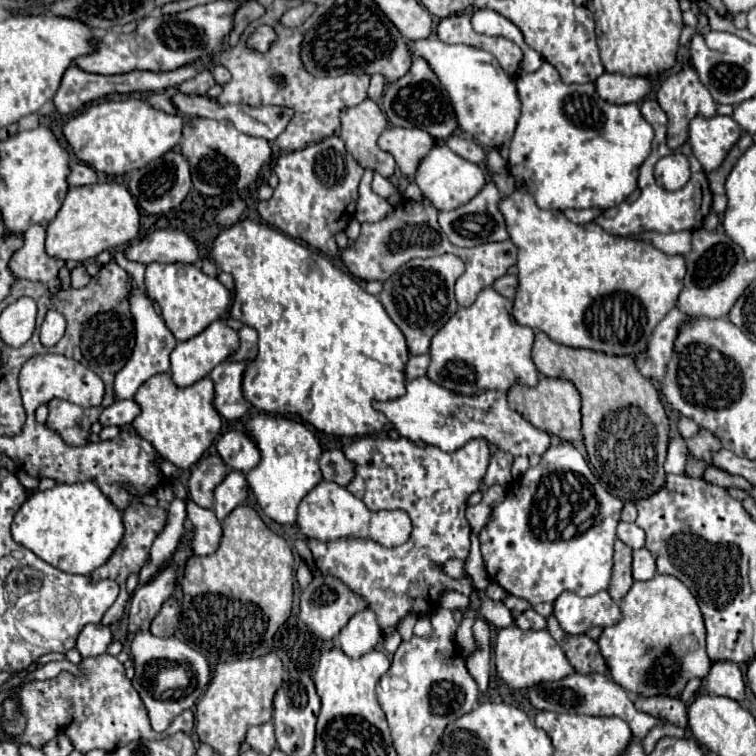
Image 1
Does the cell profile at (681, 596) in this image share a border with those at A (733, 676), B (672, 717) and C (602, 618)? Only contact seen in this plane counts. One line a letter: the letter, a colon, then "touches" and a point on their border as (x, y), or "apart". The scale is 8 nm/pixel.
A: touches (708, 672)
B: touches (657, 695)
C: touches (619, 619)

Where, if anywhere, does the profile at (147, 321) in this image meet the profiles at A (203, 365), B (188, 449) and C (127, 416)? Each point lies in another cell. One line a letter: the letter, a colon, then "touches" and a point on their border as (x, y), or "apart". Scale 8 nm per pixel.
A: touches (169, 357)
B: touches (147, 379)
C: touches (125, 399)

